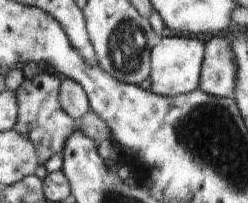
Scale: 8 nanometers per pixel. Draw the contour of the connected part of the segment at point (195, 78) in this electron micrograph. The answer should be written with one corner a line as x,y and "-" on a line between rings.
161,37
150,53
150,90
157,95
176,96
198,88
205,44
195,37

